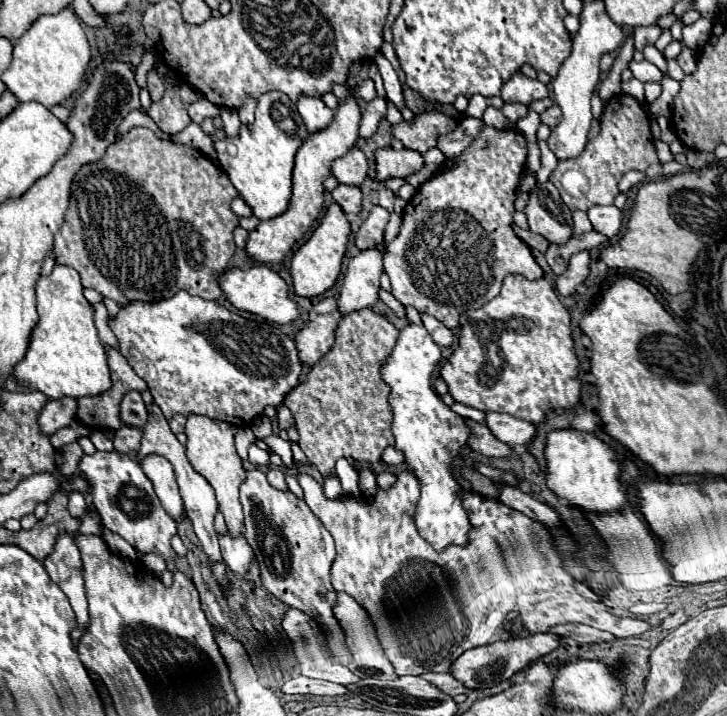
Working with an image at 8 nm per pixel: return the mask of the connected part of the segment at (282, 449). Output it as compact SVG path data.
M269 435L269 437L261 439L261 441L263 441L263 443L265 443L273 453L277 453L277 455L279 455L285 467L289 467L289 469L293 469L293 467L295 467L289 441L285 441L281 439L281 437L277 437L277 435Z

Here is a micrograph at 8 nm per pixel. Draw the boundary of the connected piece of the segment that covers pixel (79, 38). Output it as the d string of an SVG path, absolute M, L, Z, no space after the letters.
M67 7L55 15L39 17L23 37L13 45L9 69L1 75L5 87L21 101L37 101L47 109L69 99L81 85L91 59L87 37L77 21L77 15Z

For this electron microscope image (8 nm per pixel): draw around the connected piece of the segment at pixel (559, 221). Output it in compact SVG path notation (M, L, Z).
M539 183L537 189L531 189L529 201L525 207L529 229L547 237L549 243L563 243L571 237L571 211L561 201L555 185Z

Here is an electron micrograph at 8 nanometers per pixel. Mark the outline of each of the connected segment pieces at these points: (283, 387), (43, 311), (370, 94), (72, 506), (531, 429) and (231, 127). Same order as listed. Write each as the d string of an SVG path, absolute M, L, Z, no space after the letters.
M179 291L173 297L155 303L127 301L119 307L115 317L107 319L107 325L119 341L121 355L147 383L155 403L167 419L175 413L195 413L235 427L249 427L255 417L263 413L265 405L279 407L283 403L283 397L299 383L303 371L293 339L275 325L263 319L247 319L215 301L193 297L187 291Z
M55 265L53 273L35 285L39 321L31 331L25 357L13 367L19 385L41 391L49 399L95 397L111 387L103 343L93 325L93 307L83 297L79 273L69 265Z
M365 79L359 89L357 89L357 95L363 99L363 101L371 101L375 99L375 83L371 79Z
M73 491L73 493L69 493L69 513L71 513L71 517L83 517L85 515L85 511L87 511L87 503L85 503L85 495L83 493L79 493L79 491Z
M485 413L485 425L489 431L509 447L527 445L535 437L535 425L523 419L515 419L505 413Z
M223 107L221 109L221 117L223 117L223 123L225 123L225 133L229 137L235 137L239 133L239 127L241 127L241 121L235 113L235 109L229 109L229 107Z

